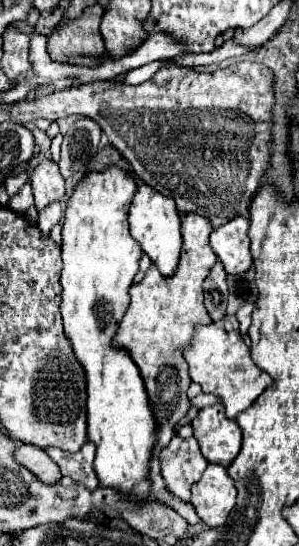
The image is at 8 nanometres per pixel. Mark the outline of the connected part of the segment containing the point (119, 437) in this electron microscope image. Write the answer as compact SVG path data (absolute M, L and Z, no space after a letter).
M108 165L104 171L92 171L80 179L68 199L62 225L62 303L60 313L64 319L64 331L72 343L74 355L86 371L88 381L88 439L96 445L94 471L102 487L114 487L138 501L146 501L150 493L148 463L156 443L156 421L144 391L144 381L132 357L124 349L112 347L114 331L118 329L128 305L130 305L130 287L140 269L142 249L132 239L128 229L128 209L136 191L136 179L130 171Z

